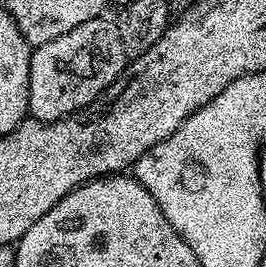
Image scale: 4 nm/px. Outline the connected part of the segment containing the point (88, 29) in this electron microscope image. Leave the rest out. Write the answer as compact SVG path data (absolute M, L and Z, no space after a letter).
M99 17L76 25L68 33L33 48L30 57L30 110L41 123L81 112L89 108L106 88L126 70L128 56L120 41L117 22Z

